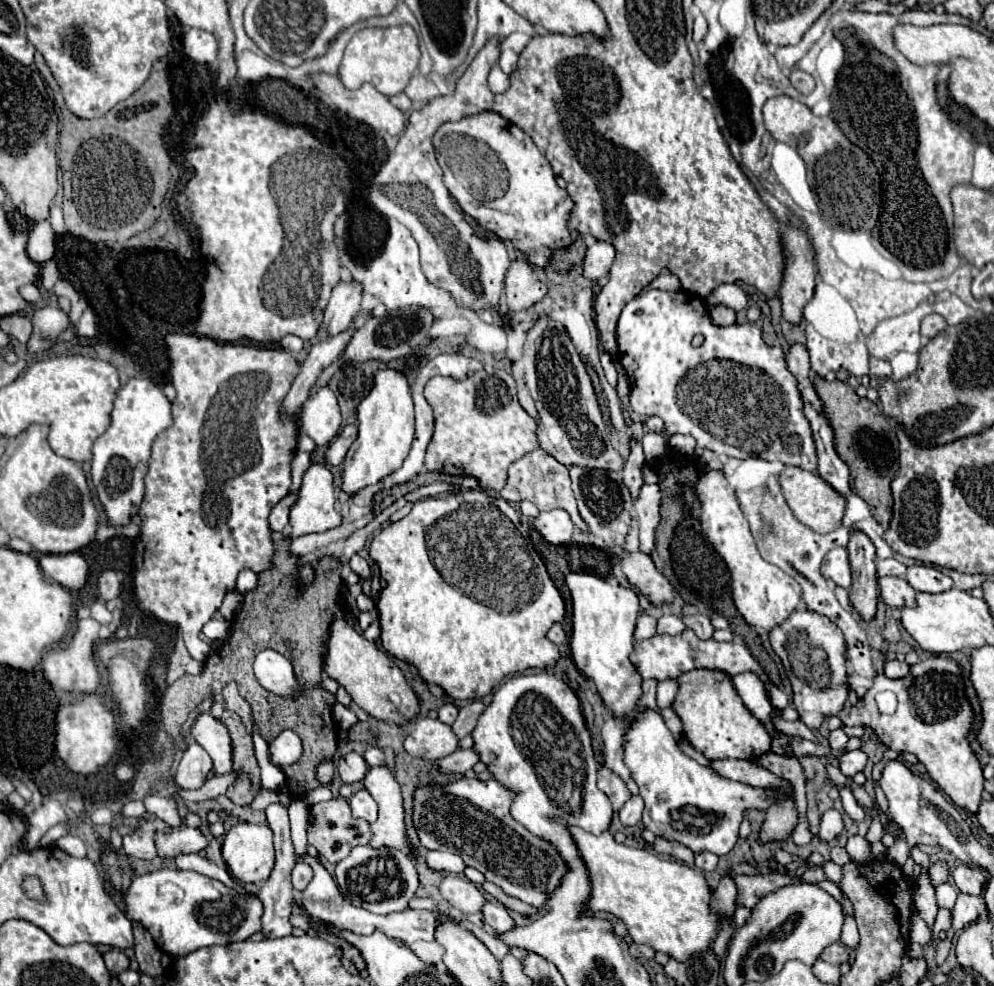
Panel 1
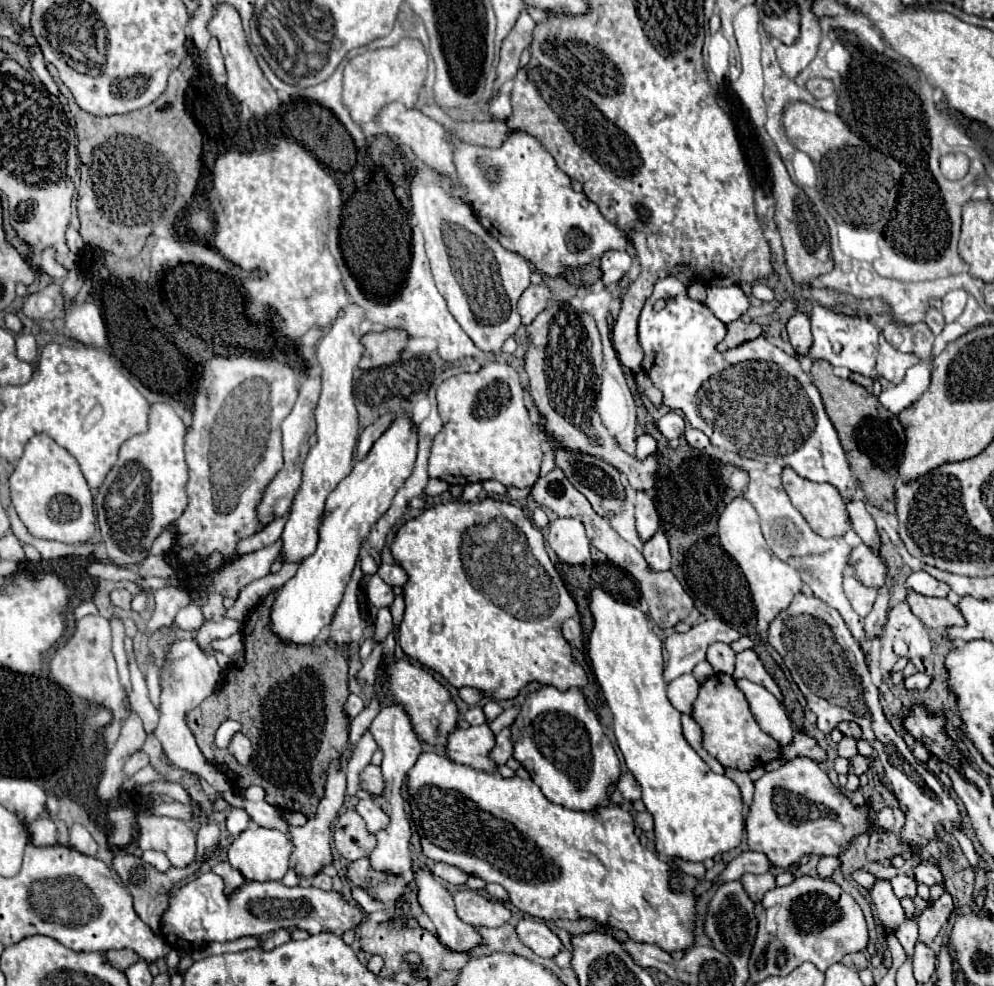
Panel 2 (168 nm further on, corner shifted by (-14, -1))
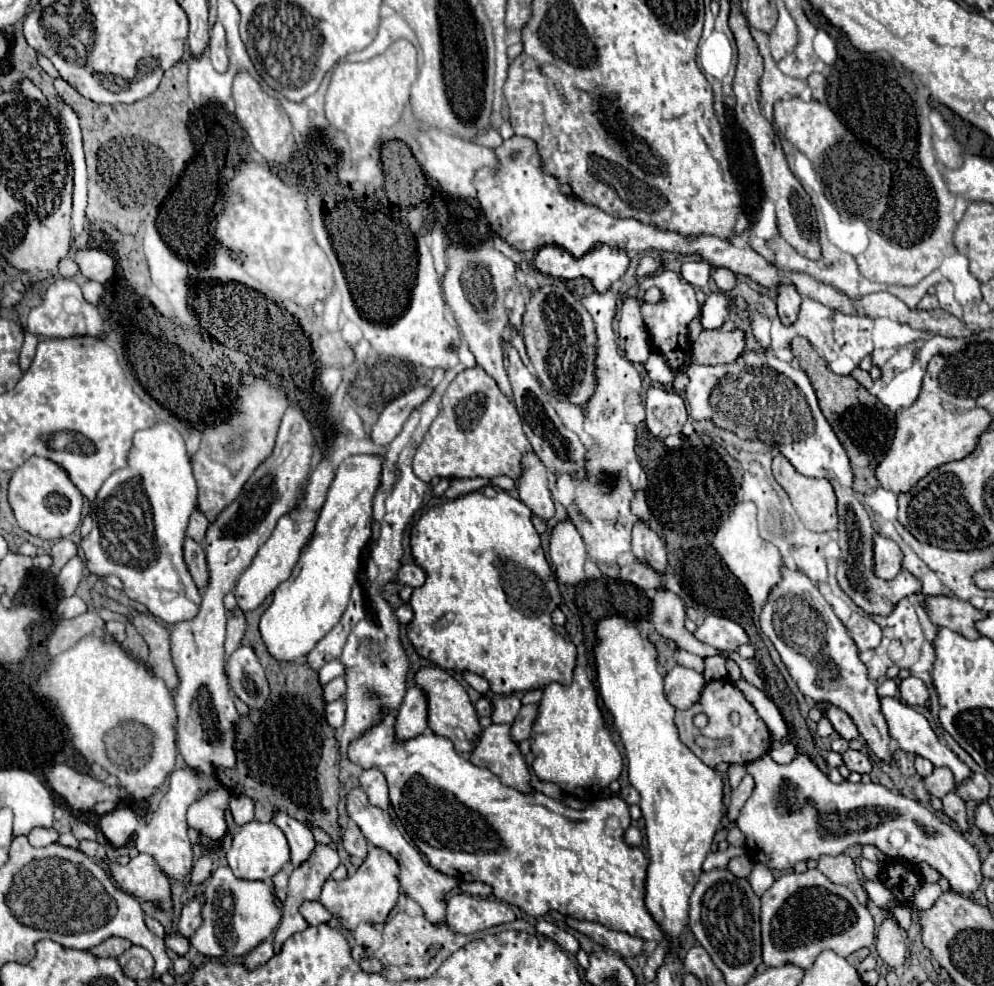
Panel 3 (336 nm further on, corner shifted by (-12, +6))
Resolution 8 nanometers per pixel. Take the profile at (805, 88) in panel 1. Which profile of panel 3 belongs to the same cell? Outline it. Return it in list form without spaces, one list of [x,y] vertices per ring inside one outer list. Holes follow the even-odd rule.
[[[813,74],[807,78],[807,84],[813,90],[813,98],[823,100],[825,98],[825,76],[823,74]]]

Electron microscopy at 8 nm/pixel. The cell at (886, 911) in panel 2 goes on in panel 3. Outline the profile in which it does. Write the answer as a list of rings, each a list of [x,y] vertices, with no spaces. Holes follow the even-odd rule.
[[[885,914],[885,922],[877,934],[877,954],[889,968],[899,968],[905,962],[905,936],[891,914]]]

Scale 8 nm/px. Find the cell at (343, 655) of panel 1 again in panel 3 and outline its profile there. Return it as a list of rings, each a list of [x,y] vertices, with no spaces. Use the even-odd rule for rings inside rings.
[[[433,666],[421,668],[415,676],[415,682],[421,684],[421,688],[425,688],[425,692],[429,692],[429,728],[439,736],[447,736],[455,744],[457,752],[461,756],[469,758],[477,746],[477,740],[479,740],[483,728],[479,724],[479,716],[475,712],[475,706],[471,704],[465,688],[449,672],[441,670],[441,668],[433,668]]]

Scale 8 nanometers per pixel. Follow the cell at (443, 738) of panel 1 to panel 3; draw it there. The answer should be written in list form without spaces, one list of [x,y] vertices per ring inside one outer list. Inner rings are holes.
[[[491,724],[483,730],[479,744],[471,754],[475,766],[489,768],[505,786],[523,794],[531,792],[531,766],[511,738],[511,724]]]

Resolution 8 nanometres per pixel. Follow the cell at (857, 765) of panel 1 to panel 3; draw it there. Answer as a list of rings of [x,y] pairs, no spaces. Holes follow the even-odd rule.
[[[847,750],[845,754],[841,754],[843,758],[843,764],[851,770],[851,772],[859,772],[859,774],[865,774],[865,772],[871,772],[871,762],[869,762],[869,756],[863,754],[863,752],[857,752],[857,750]]]

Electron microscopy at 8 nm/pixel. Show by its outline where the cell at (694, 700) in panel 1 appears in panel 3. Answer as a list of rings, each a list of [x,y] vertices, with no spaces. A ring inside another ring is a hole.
[[[713,680],[713,682],[707,682],[701,698],[697,704],[693,704],[693,708],[689,710],[677,710],[675,714],[675,724],[677,724],[677,730],[679,730],[679,740],[701,760],[705,762],[707,766],[715,768],[717,764],[721,762],[727,762],[727,764],[749,764],[753,760],[757,760],[759,756],[767,754],[769,752],[769,746],[771,746],[771,734],[765,726],[765,722],[759,718],[757,710],[747,702],[745,694],[735,688],[731,682],[727,680]],[[695,714],[707,714],[709,716],[709,724],[705,728],[695,728],[693,726],[693,716]],[[731,716],[737,716],[737,720],[731,720]],[[697,736],[705,736],[709,740],[715,740],[715,748],[701,748],[695,744],[695,738]]]

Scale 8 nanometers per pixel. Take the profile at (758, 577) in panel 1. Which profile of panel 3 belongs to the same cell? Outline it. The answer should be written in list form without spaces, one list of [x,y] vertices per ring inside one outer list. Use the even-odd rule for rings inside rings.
[[[739,502],[729,518],[723,522],[723,526],[717,530],[711,548],[721,556],[721,560],[725,562],[725,566],[733,572],[733,576],[745,586],[751,604],[755,608],[755,612],[759,612],[769,596],[769,588],[773,588],[773,584],[777,584],[777,580],[781,580],[779,568],[781,568],[781,554],[779,550],[765,542],[759,532],[757,532],[757,508],[751,502]]]

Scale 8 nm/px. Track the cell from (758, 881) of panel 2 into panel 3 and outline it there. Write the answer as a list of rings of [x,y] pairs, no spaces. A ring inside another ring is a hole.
[[[747,854],[737,856],[737,858],[731,858],[727,870],[733,872],[735,876],[749,876],[749,872],[751,872],[751,868],[753,868],[751,862],[753,862],[753,860],[751,860]]]

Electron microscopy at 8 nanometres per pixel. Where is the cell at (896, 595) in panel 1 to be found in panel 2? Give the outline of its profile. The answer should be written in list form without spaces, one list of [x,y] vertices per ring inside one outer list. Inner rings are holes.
[[[909,591],[907,605],[911,607],[913,615],[917,615],[927,627],[945,629],[951,625],[963,625],[963,617],[959,615],[959,609],[947,599],[927,597],[927,595]]]

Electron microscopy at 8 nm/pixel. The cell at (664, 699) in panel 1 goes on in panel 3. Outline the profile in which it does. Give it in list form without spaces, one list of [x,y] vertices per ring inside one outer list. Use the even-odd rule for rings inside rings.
[[[675,666],[665,676],[665,698],[677,710],[687,710],[699,700],[703,686],[705,678],[699,672],[685,666]]]

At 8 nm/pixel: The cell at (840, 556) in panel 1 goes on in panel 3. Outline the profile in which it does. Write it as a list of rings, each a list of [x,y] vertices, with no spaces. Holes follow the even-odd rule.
[[[875,536],[875,572],[883,580],[893,580],[901,572],[903,552],[899,544],[885,536]]]

